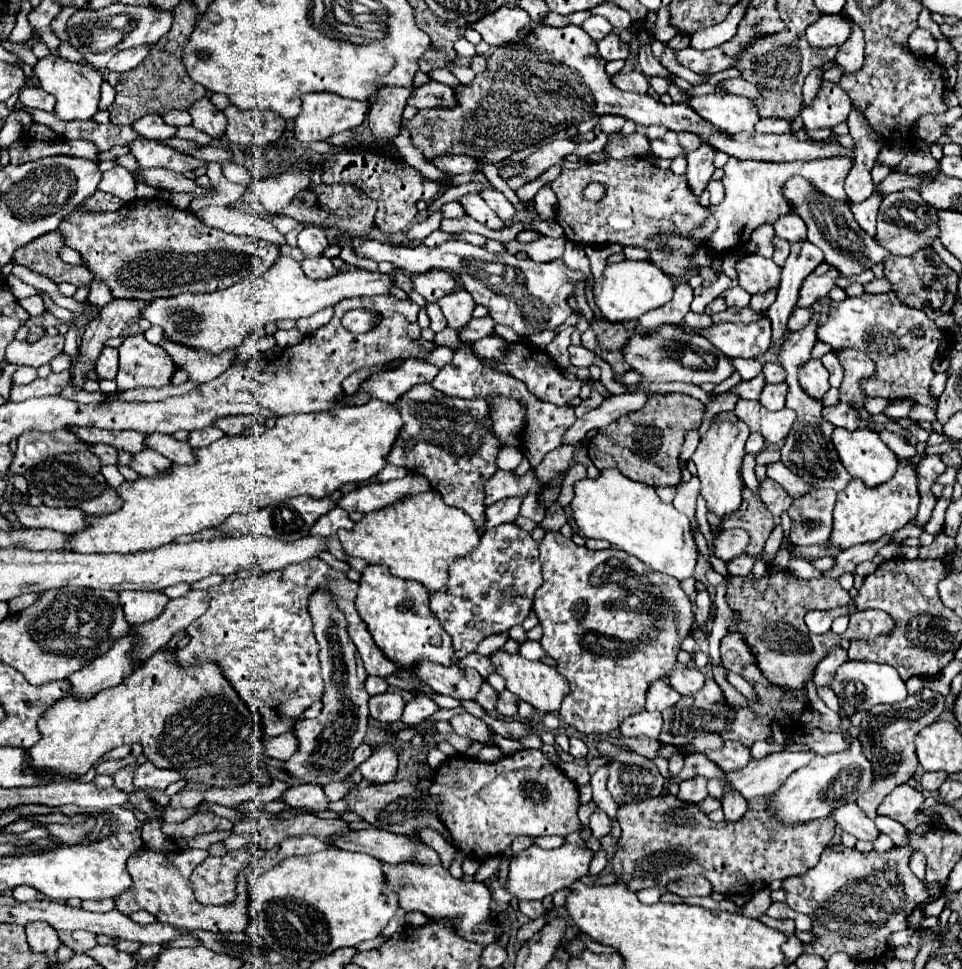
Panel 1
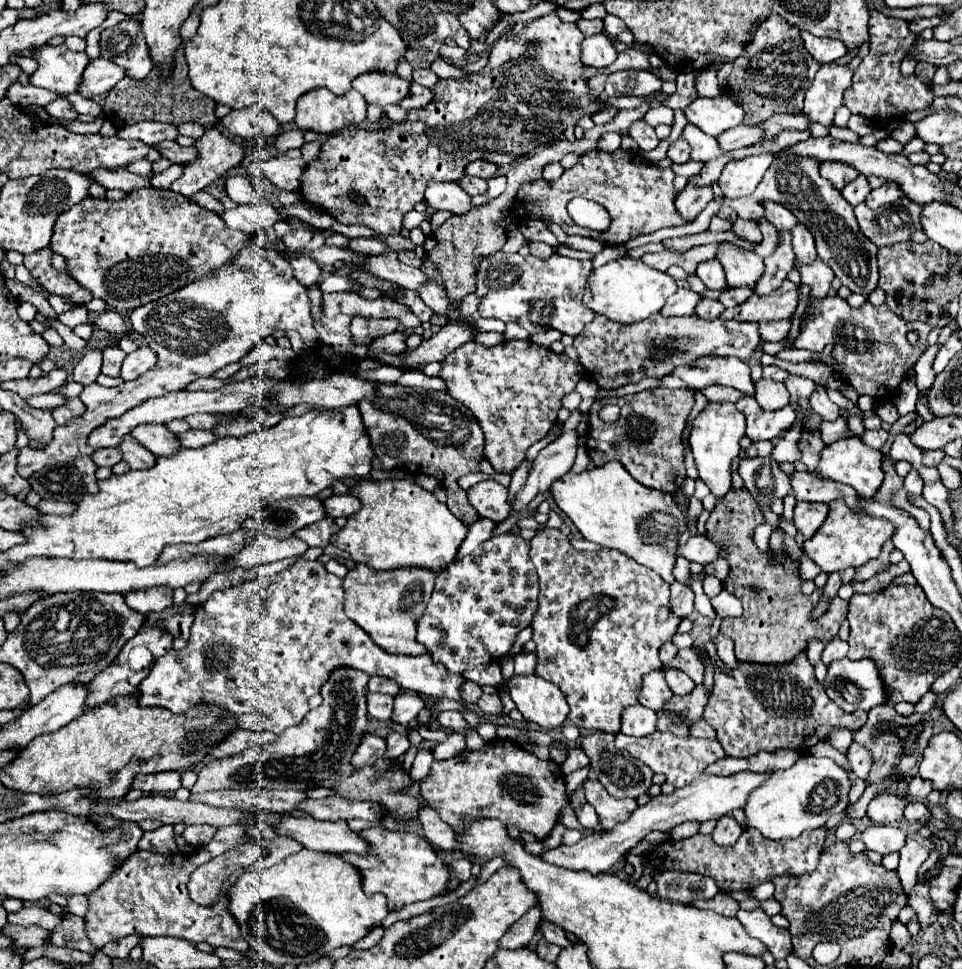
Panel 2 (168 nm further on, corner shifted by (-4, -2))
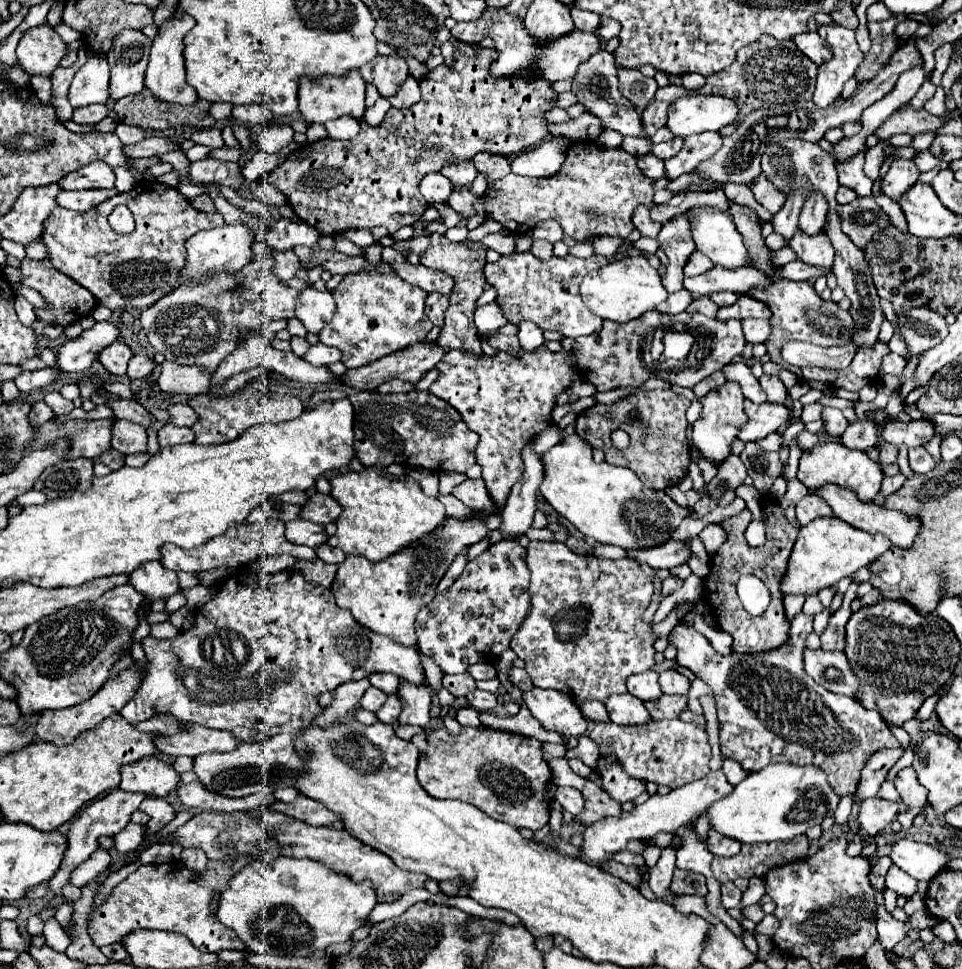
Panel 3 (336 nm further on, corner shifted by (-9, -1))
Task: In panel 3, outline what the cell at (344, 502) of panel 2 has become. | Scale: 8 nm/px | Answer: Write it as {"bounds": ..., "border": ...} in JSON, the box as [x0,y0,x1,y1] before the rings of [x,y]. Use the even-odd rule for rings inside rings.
{"bounds":[299,493,341,525],"border":[[[315,493],[301,507],[299,517],[307,519],[307,521],[313,521],[313,523],[319,523],[319,525],[327,525],[327,523],[333,523],[339,513],[341,513],[341,507],[331,495]]]}

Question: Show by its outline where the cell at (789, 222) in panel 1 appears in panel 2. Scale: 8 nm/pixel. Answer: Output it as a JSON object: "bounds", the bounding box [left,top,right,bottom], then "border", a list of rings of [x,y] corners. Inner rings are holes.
{"bounds":[764,202,798,232],"border":[[[764,202],[764,218],[768,222],[772,222],[778,230],[786,230],[786,232],[792,232],[794,224],[798,224],[798,220],[794,218],[794,214],[790,214],[788,208],[776,204],[776,202]]]}

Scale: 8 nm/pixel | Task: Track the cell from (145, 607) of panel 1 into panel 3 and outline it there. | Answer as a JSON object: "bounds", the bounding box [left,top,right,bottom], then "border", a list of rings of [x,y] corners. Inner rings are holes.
{"bounds":[129,561,179,599],"border":[[[159,561],[141,563],[131,575],[129,583],[143,595],[151,599],[171,597],[179,591],[179,579],[175,571],[167,571]]]}

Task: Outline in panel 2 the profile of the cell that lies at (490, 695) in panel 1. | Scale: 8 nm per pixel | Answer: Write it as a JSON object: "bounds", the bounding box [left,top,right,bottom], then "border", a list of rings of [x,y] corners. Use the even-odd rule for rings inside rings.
{"bounds":[462,682,482,706],"border":[[[466,682],[466,688],[462,690],[462,694],[464,694],[466,704],[470,706],[470,704],[476,704],[476,702],[480,700],[480,696],[482,696],[482,688],[480,688],[478,684],[474,684],[474,682]]]}

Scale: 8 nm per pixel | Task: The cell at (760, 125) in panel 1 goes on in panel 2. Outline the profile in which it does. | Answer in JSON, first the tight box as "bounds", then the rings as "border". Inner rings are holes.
{"bounds":[718,124,764,150],"border":[[[742,124],[738,128],[732,128],[730,132],[724,132],[718,136],[718,142],[724,150],[736,150],[742,146],[752,146],[764,140],[764,130],[758,128],[756,124]]]}

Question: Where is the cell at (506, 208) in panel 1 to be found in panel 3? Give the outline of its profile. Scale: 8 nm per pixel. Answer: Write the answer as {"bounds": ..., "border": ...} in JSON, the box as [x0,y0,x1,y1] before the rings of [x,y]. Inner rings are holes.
{"bounds":[441,161,475,185],"border":[[[449,161],[443,165],[441,171],[453,185],[471,185],[475,179],[475,165],[473,161]]]}

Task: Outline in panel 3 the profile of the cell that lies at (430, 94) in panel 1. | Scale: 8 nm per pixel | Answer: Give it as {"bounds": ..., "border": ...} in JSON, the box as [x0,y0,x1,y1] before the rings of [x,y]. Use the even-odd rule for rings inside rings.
{"bounds":[387,77,419,109],"border":[[[409,77],[407,81],[401,83],[401,87],[397,89],[397,93],[393,93],[387,99],[397,109],[411,107],[411,103],[417,103],[419,101],[419,85],[417,85],[417,79],[415,77]]]}

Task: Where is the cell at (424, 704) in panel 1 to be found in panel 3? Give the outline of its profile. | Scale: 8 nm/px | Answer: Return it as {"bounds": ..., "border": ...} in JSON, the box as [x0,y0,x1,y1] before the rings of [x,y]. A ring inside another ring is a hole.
{"bounds":[375,695,401,725],"border":[[[387,695],[387,701],[385,705],[375,713],[377,719],[381,723],[387,723],[387,725],[397,725],[397,717],[401,713],[401,707],[399,707],[399,699],[395,699],[395,695]]]}

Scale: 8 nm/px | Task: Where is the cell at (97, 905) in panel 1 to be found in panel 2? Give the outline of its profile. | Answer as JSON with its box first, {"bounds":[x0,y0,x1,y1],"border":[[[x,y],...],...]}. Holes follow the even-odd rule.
{"bounds":[66,896,88,918],"border":[[[72,896],[72,898],[68,898],[68,908],[66,908],[66,912],[84,918],[86,912],[88,912],[88,898],[86,898],[86,896]]]}

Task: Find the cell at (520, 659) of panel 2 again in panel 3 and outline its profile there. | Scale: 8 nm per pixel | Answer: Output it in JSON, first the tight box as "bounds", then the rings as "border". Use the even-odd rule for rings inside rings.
{"bounds":[509,669,533,691],"border":[[[511,669],[509,671],[509,681],[515,685],[515,687],[519,687],[521,691],[531,691],[533,689],[533,683],[531,683],[531,679],[529,679],[529,675],[527,675],[527,671],[525,669]]]}

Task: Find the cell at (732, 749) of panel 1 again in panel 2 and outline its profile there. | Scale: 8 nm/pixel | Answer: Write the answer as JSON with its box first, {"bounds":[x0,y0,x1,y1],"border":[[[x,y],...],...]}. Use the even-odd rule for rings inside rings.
{"bounds":[616,730,726,788],"border":[[[658,730],[654,734],[650,734],[650,736],[642,736],[642,738],[616,734],[616,748],[628,750],[632,756],[636,756],[646,766],[650,766],[654,772],[664,774],[666,782],[672,784],[674,788],[684,788],[696,776],[700,776],[702,770],[708,764],[726,758],[726,752],[724,752],[724,748],[722,748],[722,744],[718,740],[702,740],[702,738],[694,738],[694,736],[678,738],[678,736],[670,734],[670,732],[658,732]]]}

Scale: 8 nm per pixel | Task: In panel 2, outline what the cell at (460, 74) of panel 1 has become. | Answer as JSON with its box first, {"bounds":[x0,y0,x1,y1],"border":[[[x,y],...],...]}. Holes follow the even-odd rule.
{"bounds":[430,58,470,78],"border":[[[438,58],[430,68],[434,70],[434,74],[436,74],[438,78],[468,78],[468,76],[470,76],[470,74],[464,72],[462,68],[454,66],[454,64],[450,64],[450,62],[442,60],[442,58]]]}

